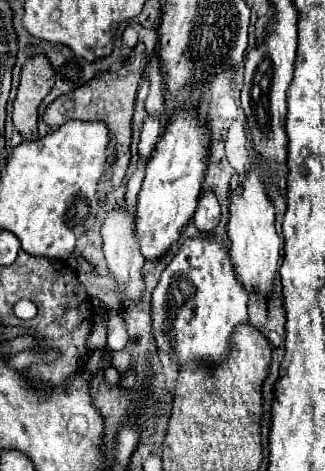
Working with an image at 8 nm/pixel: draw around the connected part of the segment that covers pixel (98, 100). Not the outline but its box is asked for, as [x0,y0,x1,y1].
[44,42,148,186]

